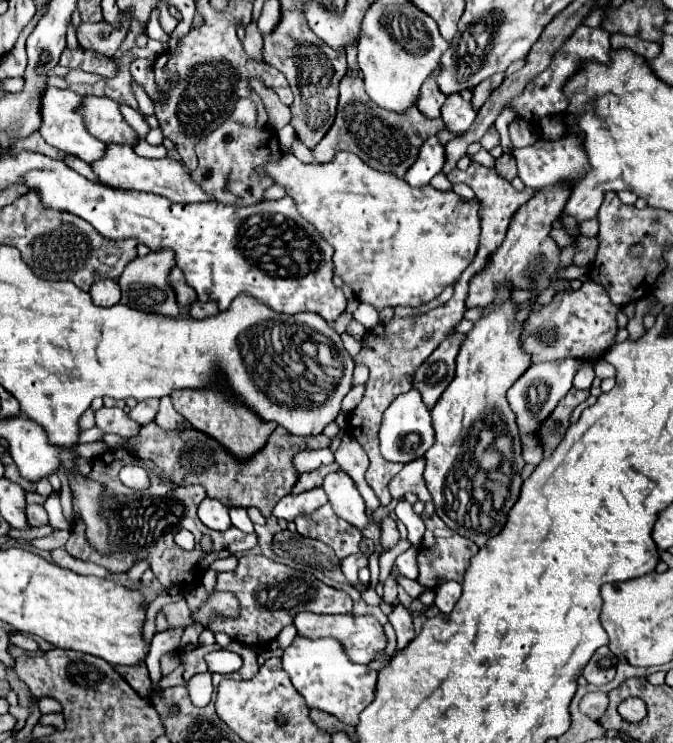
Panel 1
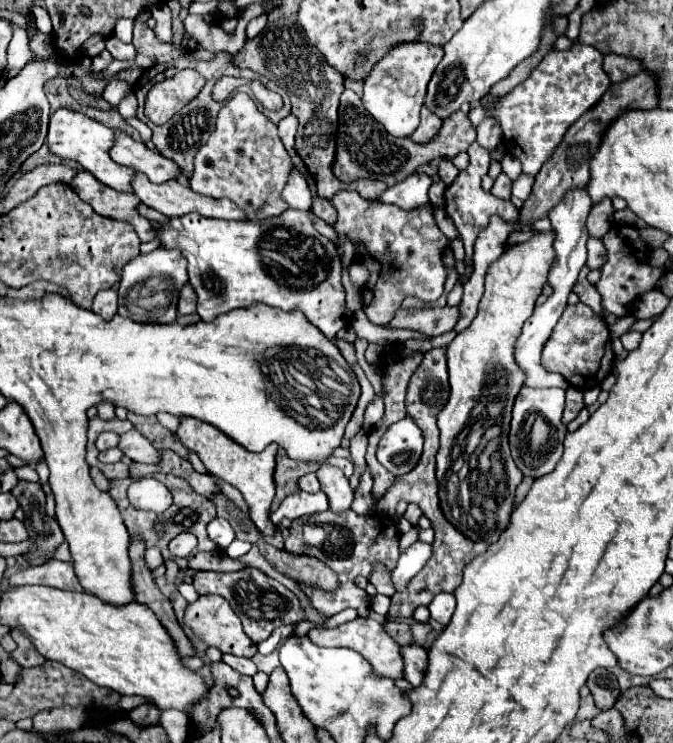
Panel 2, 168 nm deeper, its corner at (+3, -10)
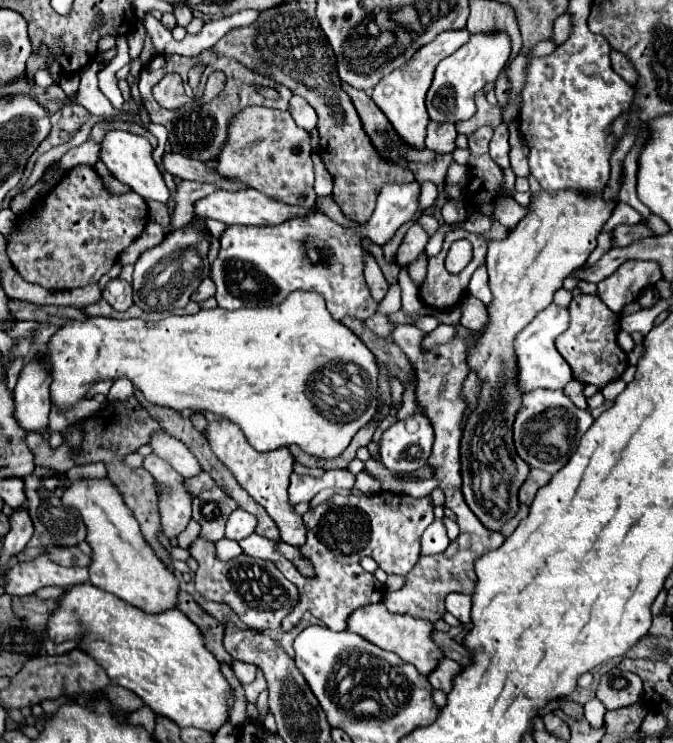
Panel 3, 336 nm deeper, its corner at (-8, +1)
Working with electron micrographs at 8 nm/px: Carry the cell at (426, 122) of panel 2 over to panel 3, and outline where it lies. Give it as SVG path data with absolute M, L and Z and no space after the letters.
M428 124L426 148L436 154L452 154L456 148L456 128L452 124Z

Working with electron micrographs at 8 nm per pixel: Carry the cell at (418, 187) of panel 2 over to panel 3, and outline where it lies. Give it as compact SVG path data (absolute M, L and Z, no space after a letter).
M386 184L378 196L376 210L372 218L366 224L360 224L358 228L348 228L332 222L328 216L324 216L320 210L314 212L310 218L290 220L288 224L272 226L272 228L240 228L240 226L228 226L228 230L220 238L220 254L212 264L212 280L216 284L216 302L220 308L236 310L242 306L248 308L260 308L260 306L276 306L288 298L294 290L314 290L324 296L326 306L330 314L336 320L342 320L344 316L354 316L358 320L366 320L376 314L378 302L372 298L370 288L364 280L364 254L366 248L362 242L368 238L372 244L384 246L396 230L410 222L418 210L418 196L420 196L420 184Z

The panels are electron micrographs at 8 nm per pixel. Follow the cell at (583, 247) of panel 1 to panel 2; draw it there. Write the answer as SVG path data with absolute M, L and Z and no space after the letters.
M591 237L591 239L587 241L587 251L589 251L587 267L589 267L589 269L599 269L599 267L605 263L605 247L603 247L601 239Z

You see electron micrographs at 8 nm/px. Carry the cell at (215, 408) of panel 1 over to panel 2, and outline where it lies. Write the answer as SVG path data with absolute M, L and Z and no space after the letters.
M179 417L179 429L177 429L177 437L181 439L181 443L187 449L193 449L199 459L203 461L205 469L209 473L213 473L215 477L227 481L229 485L237 487L251 511L251 519L255 523L255 527L265 533L265 535L273 535L275 527L269 521L269 507L271 501L275 497L275 483L273 483L273 467L275 467L275 453L277 453L277 443L271 443L263 449L263 453L249 453L245 447L241 447L239 443L233 443L231 437L227 437L223 431L219 431L217 427L199 421L195 417Z

